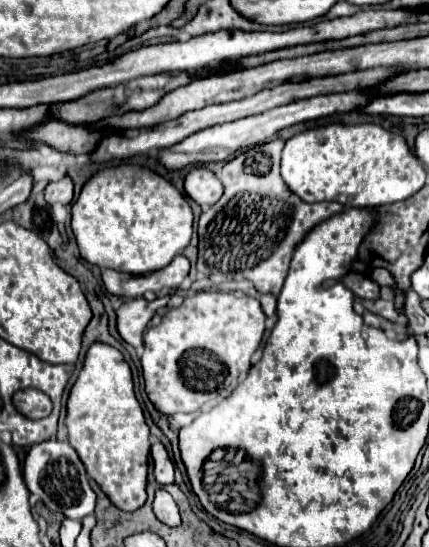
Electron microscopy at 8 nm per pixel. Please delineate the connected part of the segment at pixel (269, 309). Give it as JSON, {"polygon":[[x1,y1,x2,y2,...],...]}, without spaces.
{"polygon":[[272,294,263,295,260,298,262,309,267,317,274,316,277,310,277,297]]}

